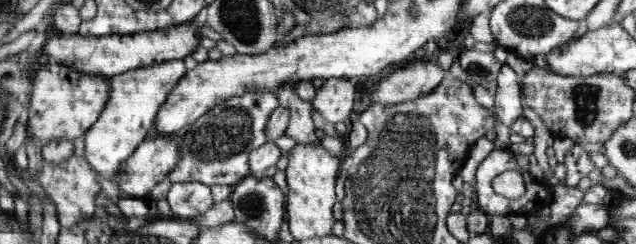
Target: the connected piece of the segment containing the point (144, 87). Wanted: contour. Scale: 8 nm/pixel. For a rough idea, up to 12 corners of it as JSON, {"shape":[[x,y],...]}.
{"shape":[[175,59],[110,77],[84,135],[111,181],[187,72]]}

